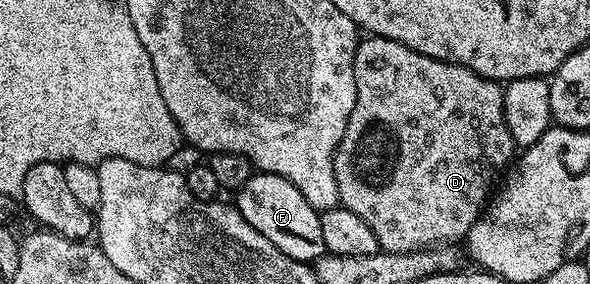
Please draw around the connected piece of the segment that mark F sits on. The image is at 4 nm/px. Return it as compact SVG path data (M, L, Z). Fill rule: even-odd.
M255 172L254 176L248 179L248 183L244 183L244 187L237 190L236 197L238 197L236 207L240 211L240 215L244 215L244 219L248 219L248 223L252 223L252 227L256 227L256 231L260 231L260 235L264 235L264 239L268 239L268 243L280 247L280 251L284 251L284 255L297 261L314 263L326 253L324 234L320 232L322 218L319 210L314 209L312 203L308 203L308 199L304 199L304 195L300 195L298 188L292 183L288 183L288 179L271 173Z

